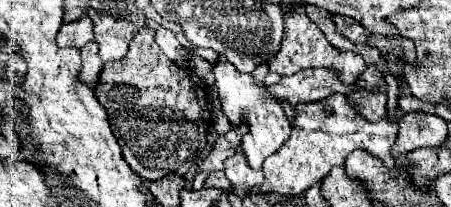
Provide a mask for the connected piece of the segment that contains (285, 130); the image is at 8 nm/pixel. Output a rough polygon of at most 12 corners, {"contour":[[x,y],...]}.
{"contour":[[213,65],[229,121],[249,117],[241,149],[259,169],[291,135],[281,103],[233,65]]}

